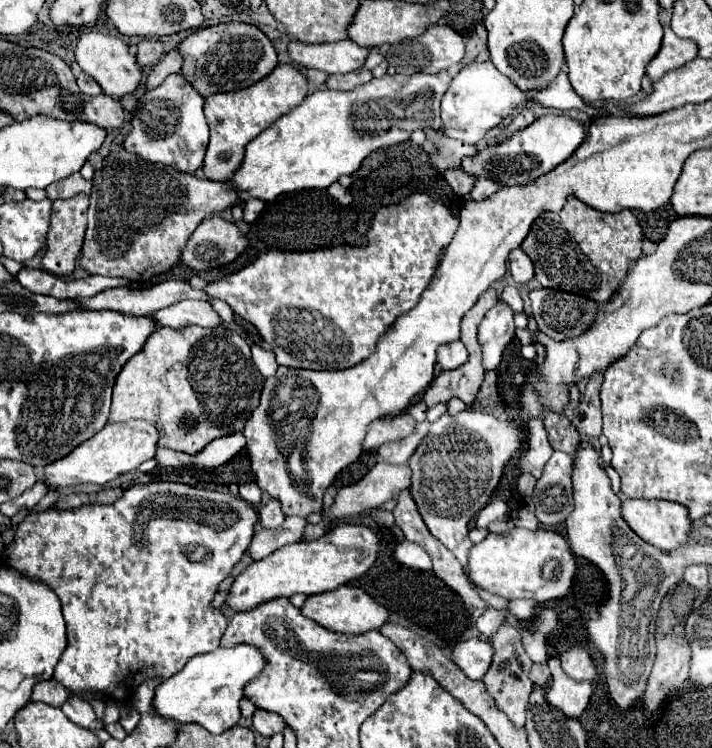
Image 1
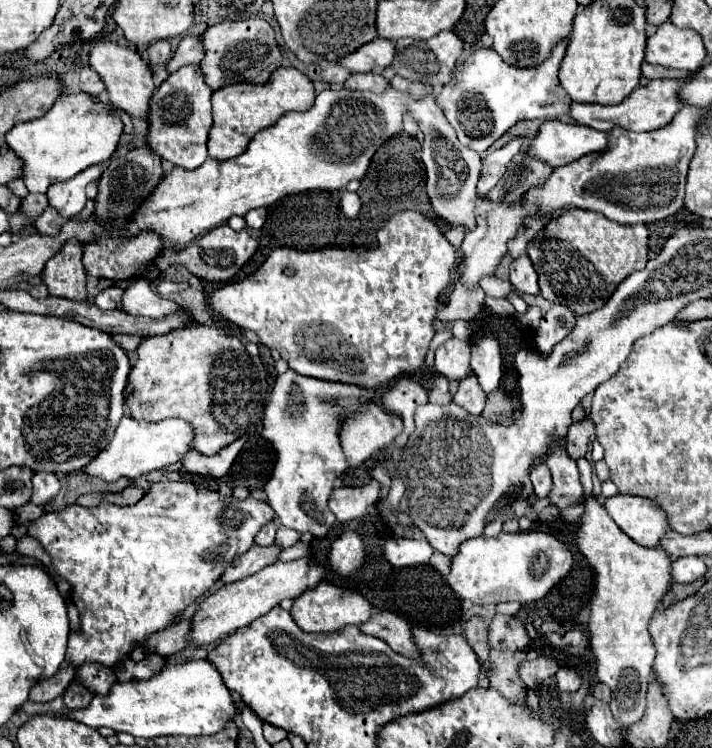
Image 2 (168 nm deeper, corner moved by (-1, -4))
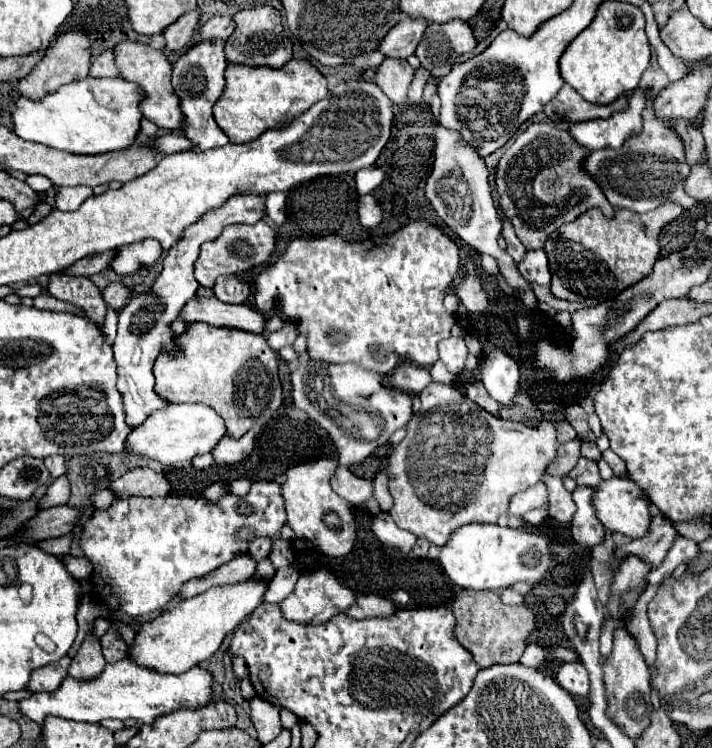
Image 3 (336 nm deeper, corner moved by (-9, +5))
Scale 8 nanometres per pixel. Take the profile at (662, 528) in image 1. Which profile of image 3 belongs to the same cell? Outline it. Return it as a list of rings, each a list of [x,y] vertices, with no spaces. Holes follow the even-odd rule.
[[[618,476],[602,482],[594,496],[596,516],[603,526],[612,532],[619,532],[633,539],[642,538],[644,534],[648,534],[650,520],[652,520],[650,504],[652,504],[650,498],[646,498],[646,494],[642,492],[642,488],[638,488],[638,484],[634,484],[632,480],[618,478]]]

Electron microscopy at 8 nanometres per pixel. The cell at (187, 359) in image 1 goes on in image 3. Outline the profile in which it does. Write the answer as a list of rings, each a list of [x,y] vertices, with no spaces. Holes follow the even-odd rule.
[[[194,322],[174,342],[178,346],[178,354],[160,352],[154,364],[156,392],[168,404],[200,402],[214,408],[222,416],[226,424],[226,434],[230,438],[240,438],[252,426],[264,426],[282,404],[282,386],[278,380],[278,354],[266,344],[262,334],[252,334],[238,328],[216,328],[210,324]]]

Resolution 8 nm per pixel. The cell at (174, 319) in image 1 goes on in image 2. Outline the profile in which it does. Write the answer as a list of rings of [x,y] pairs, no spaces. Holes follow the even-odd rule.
[[[136,279],[122,295],[118,309],[130,315],[144,315],[144,317],[166,317],[180,307],[168,299],[162,299],[154,293],[146,279]]]

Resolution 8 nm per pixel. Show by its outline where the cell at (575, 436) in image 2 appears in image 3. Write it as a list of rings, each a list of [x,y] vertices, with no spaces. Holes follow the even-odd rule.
[[[574,438],[572,442],[560,444],[558,446],[558,456],[556,460],[546,468],[546,472],[556,474],[556,476],[566,476],[570,472],[570,468],[574,468],[574,464],[580,458],[580,438]]]

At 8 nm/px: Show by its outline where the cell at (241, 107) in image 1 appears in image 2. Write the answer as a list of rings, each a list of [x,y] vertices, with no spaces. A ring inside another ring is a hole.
[[[280,67],[272,77],[262,85],[252,83],[234,83],[220,87],[212,95],[214,107],[214,125],[208,135],[208,153],[214,159],[238,157],[248,149],[250,139],[256,131],[262,131],[274,125],[280,115],[288,111],[308,111],[314,105],[314,83],[294,67]]]

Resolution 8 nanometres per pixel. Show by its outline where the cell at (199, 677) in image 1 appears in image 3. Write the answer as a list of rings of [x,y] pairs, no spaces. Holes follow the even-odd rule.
[[[124,658],[114,664],[106,664],[104,672],[96,680],[80,682],[74,678],[66,678],[56,692],[32,694],[28,700],[20,702],[22,714],[42,724],[44,716],[60,716],[68,720],[80,722],[102,722],[106,718],[134,718],[140,724],[152,724],[158,716],[166,716],[170,712],[188,710],[188,708],[206,708],[212,704],[214,678],[206,668],[190,668],[182,674],[160,674],[152,668],[142,668],[134,664],[130,658]]]

